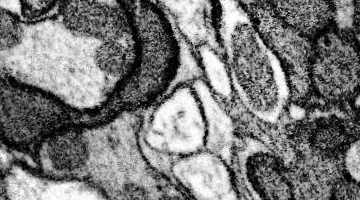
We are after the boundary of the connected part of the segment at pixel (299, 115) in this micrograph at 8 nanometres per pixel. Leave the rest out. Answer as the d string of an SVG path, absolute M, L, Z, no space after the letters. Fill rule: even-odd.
M290 102L287 107L289 117L296 123L302 122L306 119L311 109L294 102Z

